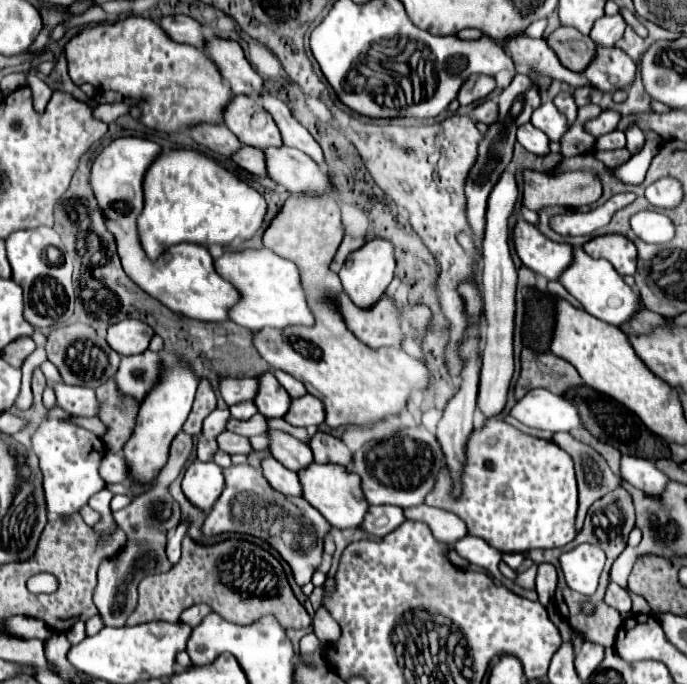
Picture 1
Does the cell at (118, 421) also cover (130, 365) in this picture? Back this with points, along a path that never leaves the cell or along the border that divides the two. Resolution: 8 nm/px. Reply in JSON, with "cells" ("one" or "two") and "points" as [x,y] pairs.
{"cells":"two","points":[[115,377],[115,380],[117,381],[117,386],[120,388],[120,391],[122,393],[134,396],[134,399],[137,399],[139,402]]}

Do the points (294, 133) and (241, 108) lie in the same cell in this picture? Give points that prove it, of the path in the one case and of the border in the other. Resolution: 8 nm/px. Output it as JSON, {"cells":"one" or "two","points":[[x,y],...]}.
{"cells":"two","points":[[258,99],[261,106],[268,110],[273,120],[275,120],[284,145]]}

